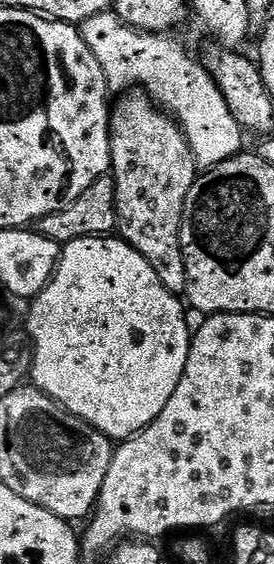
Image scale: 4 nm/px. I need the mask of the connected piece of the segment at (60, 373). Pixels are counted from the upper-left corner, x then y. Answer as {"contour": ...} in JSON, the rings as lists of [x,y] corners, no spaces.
{"contour":[[[111,236],[77,238],[73,242],[62,245],[59,265],[55,267],[51,281],[45,286],[43,293],[34,297],[30,304],[31,309],[27,312],[28,333],[26,332],[33,349],[29,380],[50,400],[56,400],[61,407],[96,428],[101,434],[105,434],[112,442],[122,442],[131,436],[136,436],[142,428],[147,428],[153,423],[157,414],[161,414],[161,410],[165,410],[165,402],[173,398],[173,390],[177,390],[177,382],[181,382],[181,374],[185,374],[185,362],[189,358],[193,328],[192,325],[187,325],[187,316],[183,313],[184,301],[164,286],[161,278],[157,278],[157,270],[149,266],[147,259],[136,248],[129,246],[122,238]]]}

